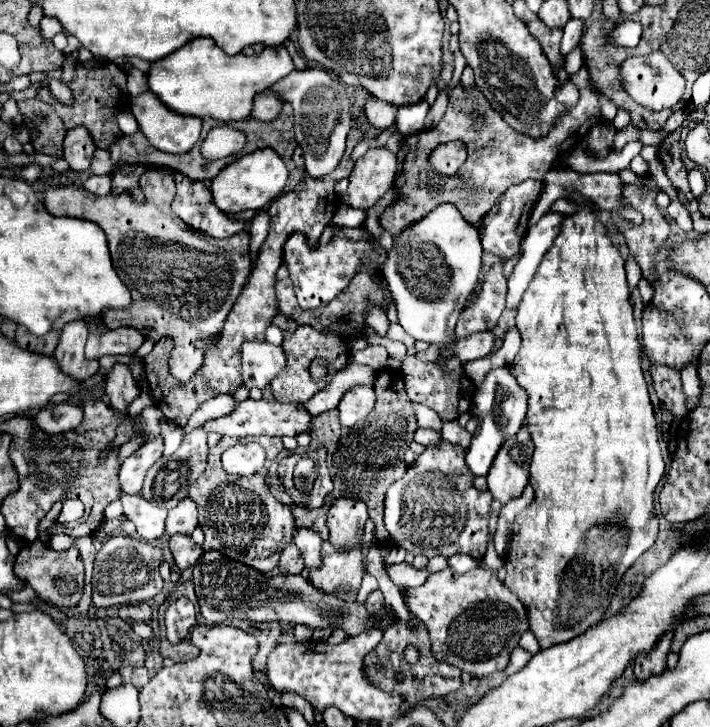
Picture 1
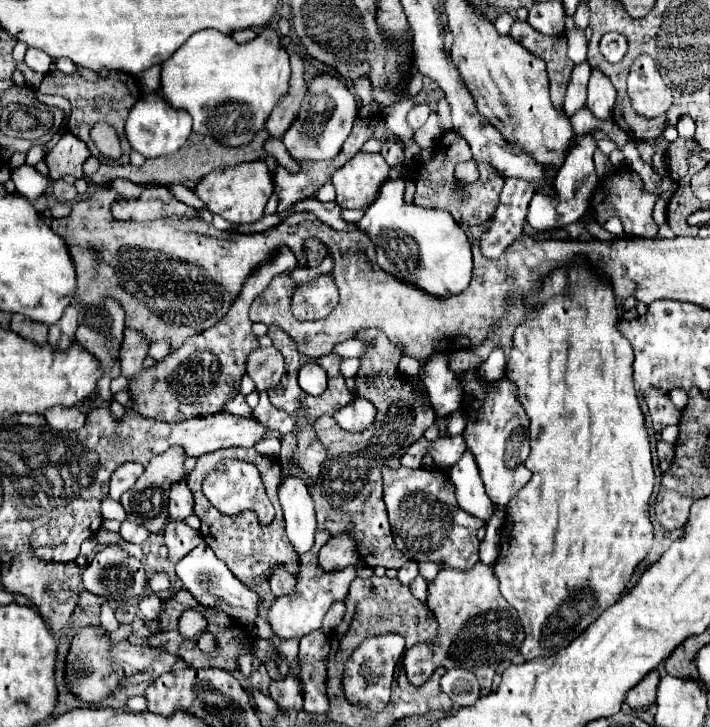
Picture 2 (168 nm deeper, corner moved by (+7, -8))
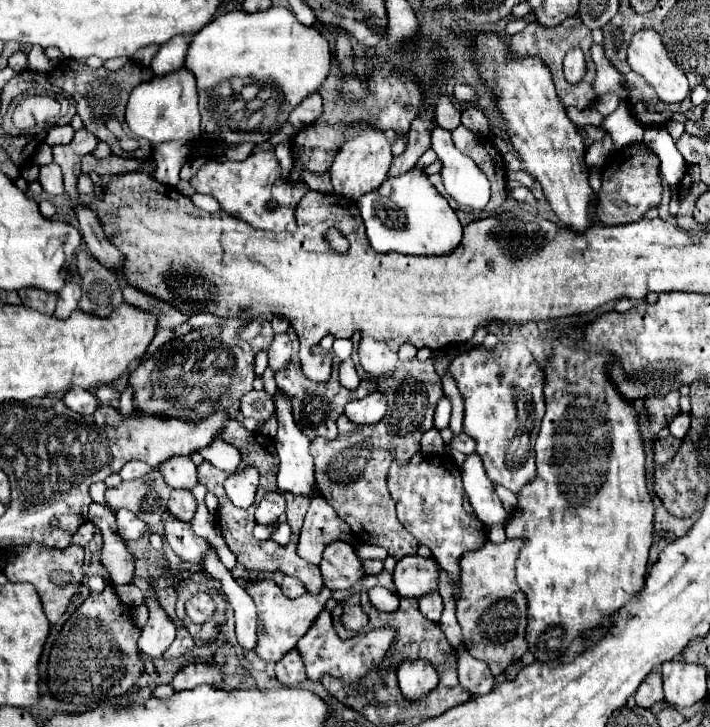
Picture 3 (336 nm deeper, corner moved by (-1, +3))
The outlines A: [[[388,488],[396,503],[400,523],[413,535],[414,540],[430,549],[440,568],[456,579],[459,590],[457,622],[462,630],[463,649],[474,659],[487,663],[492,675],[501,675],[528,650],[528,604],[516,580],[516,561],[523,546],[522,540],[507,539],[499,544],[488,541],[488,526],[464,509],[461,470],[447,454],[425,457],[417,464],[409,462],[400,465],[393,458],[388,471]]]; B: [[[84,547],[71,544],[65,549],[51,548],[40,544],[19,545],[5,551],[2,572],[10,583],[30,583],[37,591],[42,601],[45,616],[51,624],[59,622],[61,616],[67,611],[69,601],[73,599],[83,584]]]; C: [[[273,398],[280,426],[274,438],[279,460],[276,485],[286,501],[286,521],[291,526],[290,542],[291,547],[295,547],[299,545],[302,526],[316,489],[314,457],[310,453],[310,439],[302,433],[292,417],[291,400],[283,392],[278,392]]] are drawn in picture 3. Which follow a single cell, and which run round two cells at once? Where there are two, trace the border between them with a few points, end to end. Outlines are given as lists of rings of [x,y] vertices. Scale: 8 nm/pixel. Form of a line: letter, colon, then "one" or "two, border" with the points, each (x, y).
A: two, border (487, 539), (479, 548), (467, 551), (460, 557), (459, 574), (456, 579)
B: one
C: two, border (283, 493), (285, 491), (291, 492), (310, 498)

